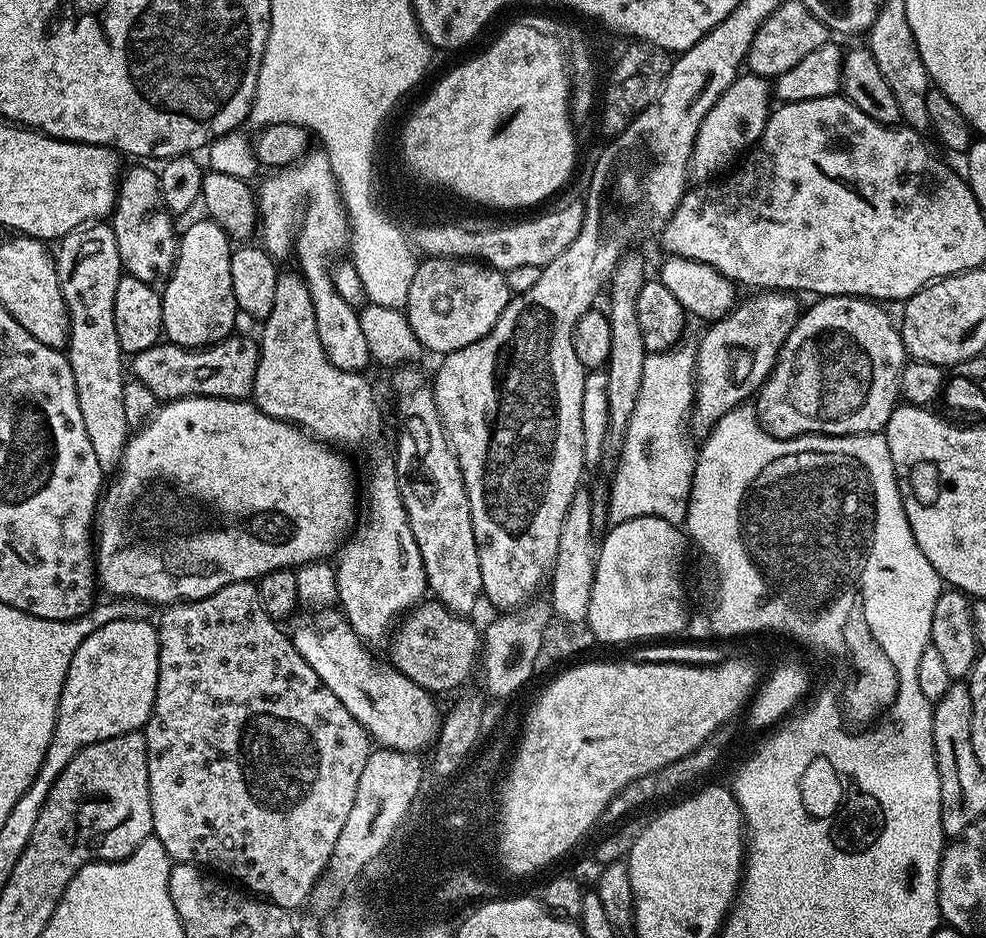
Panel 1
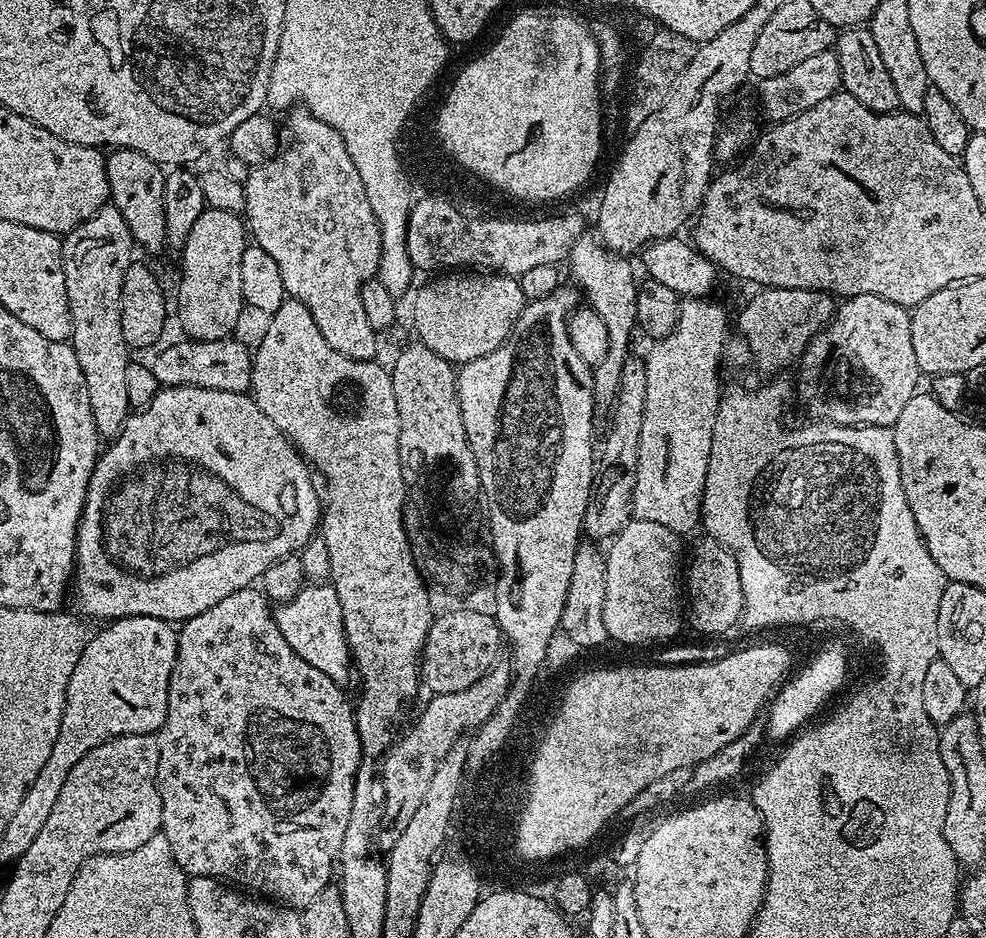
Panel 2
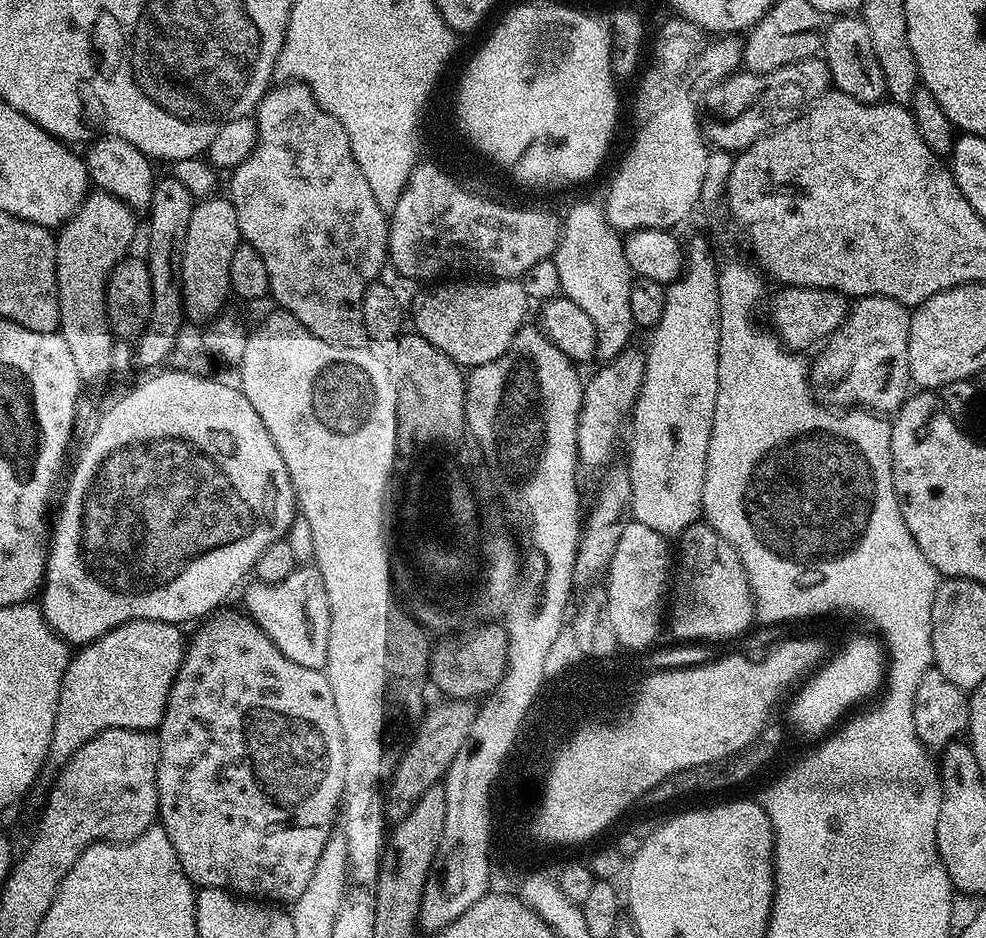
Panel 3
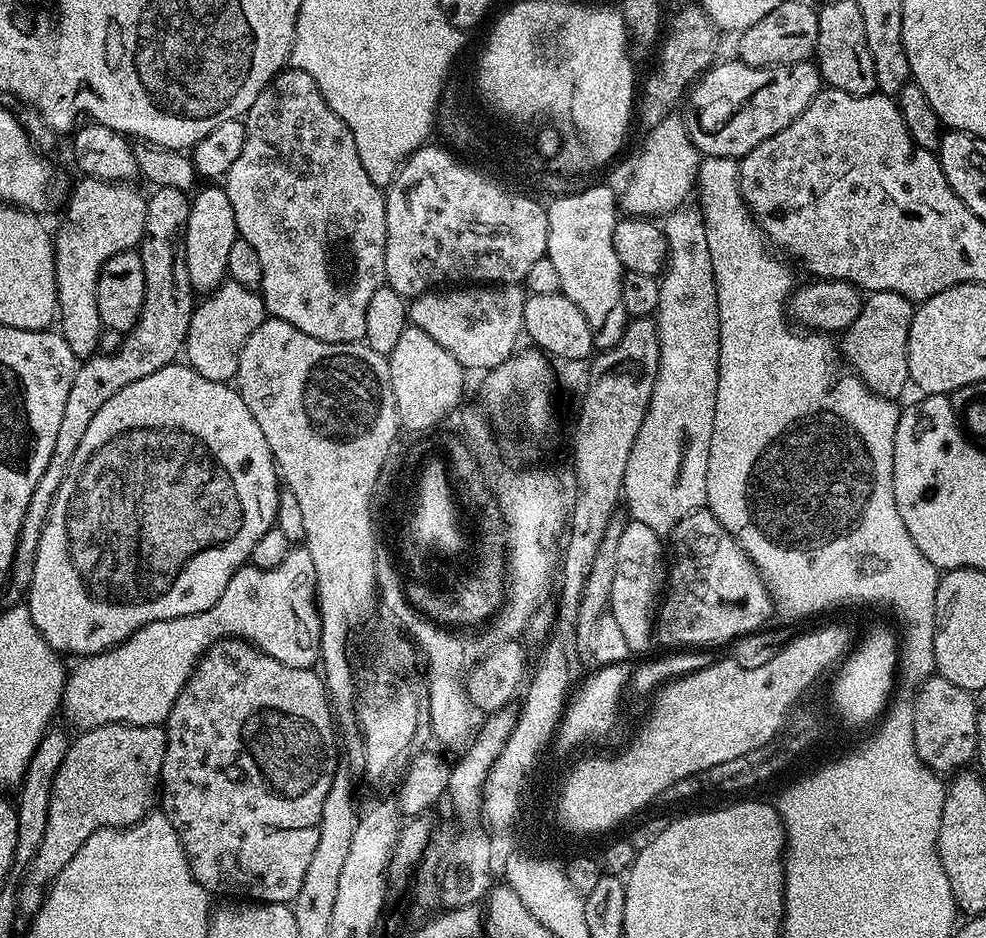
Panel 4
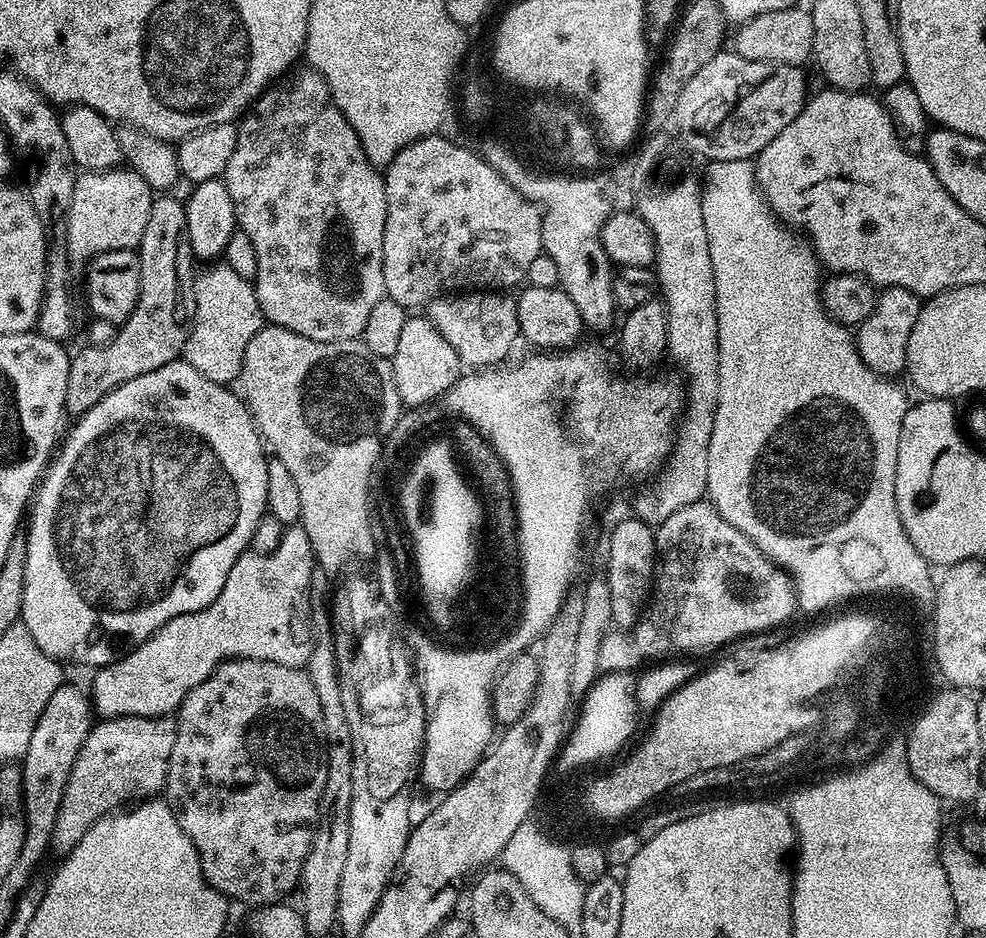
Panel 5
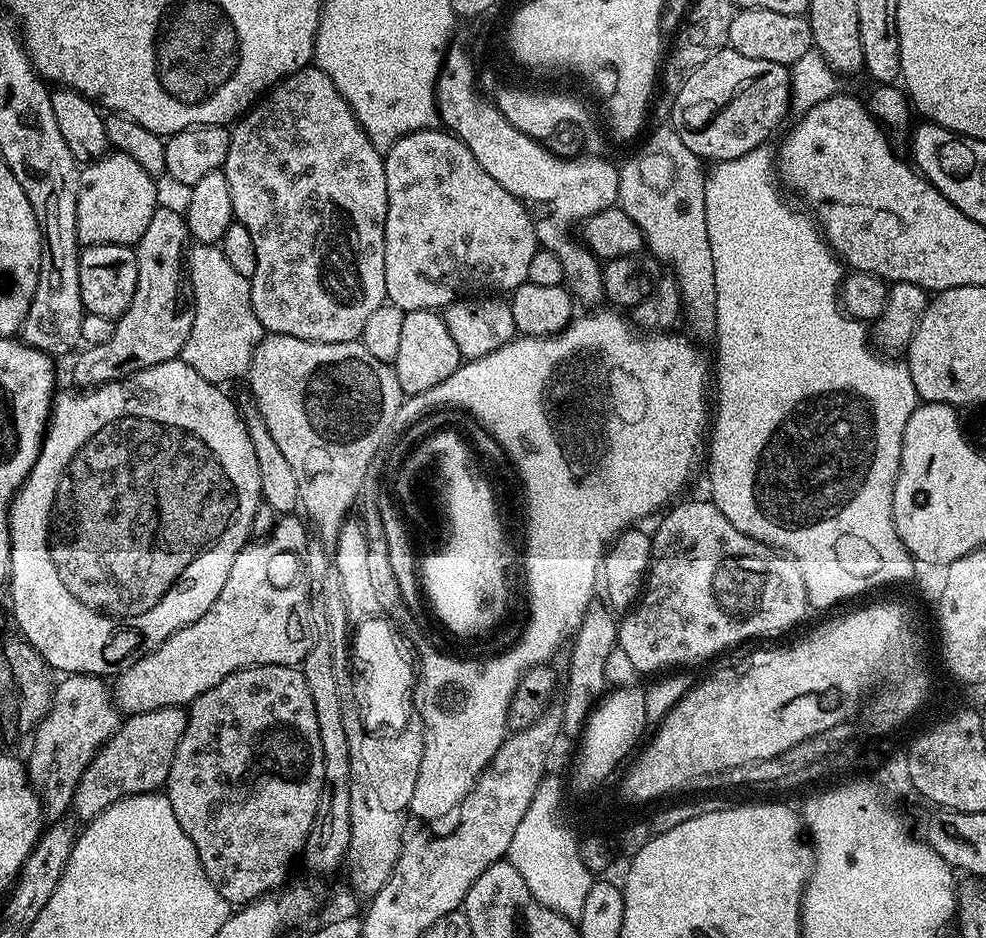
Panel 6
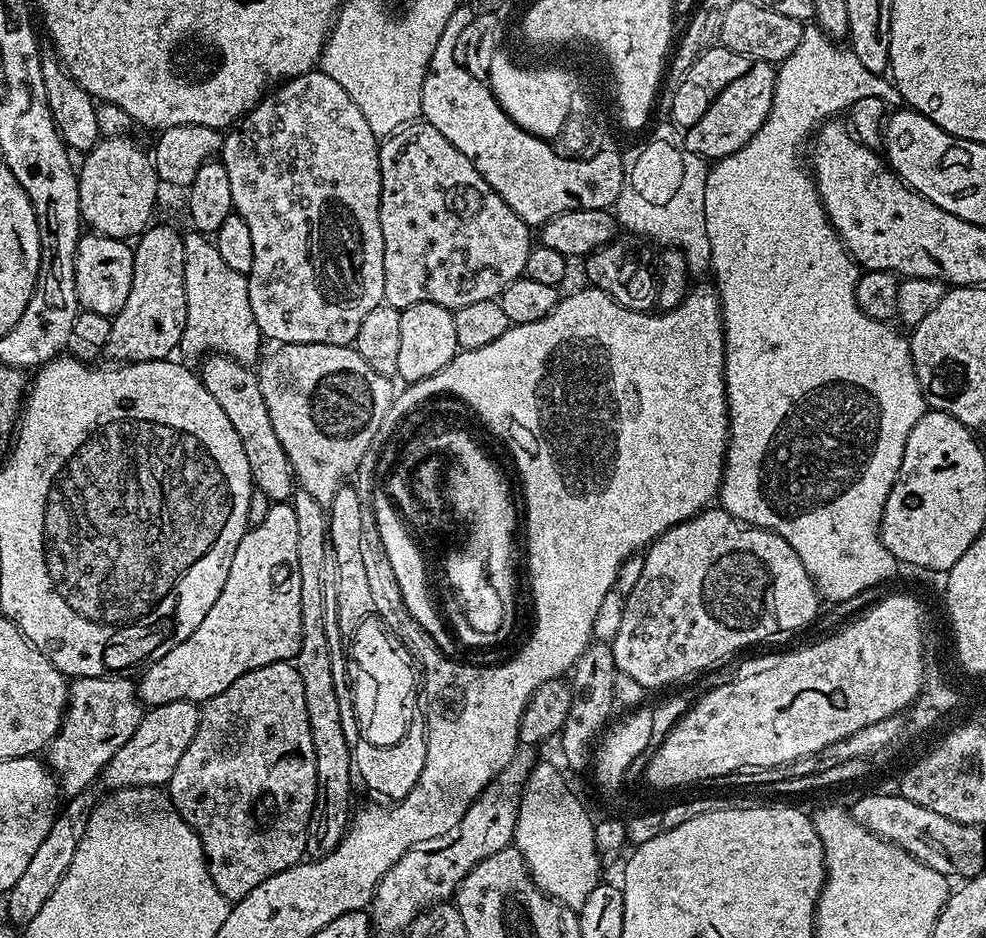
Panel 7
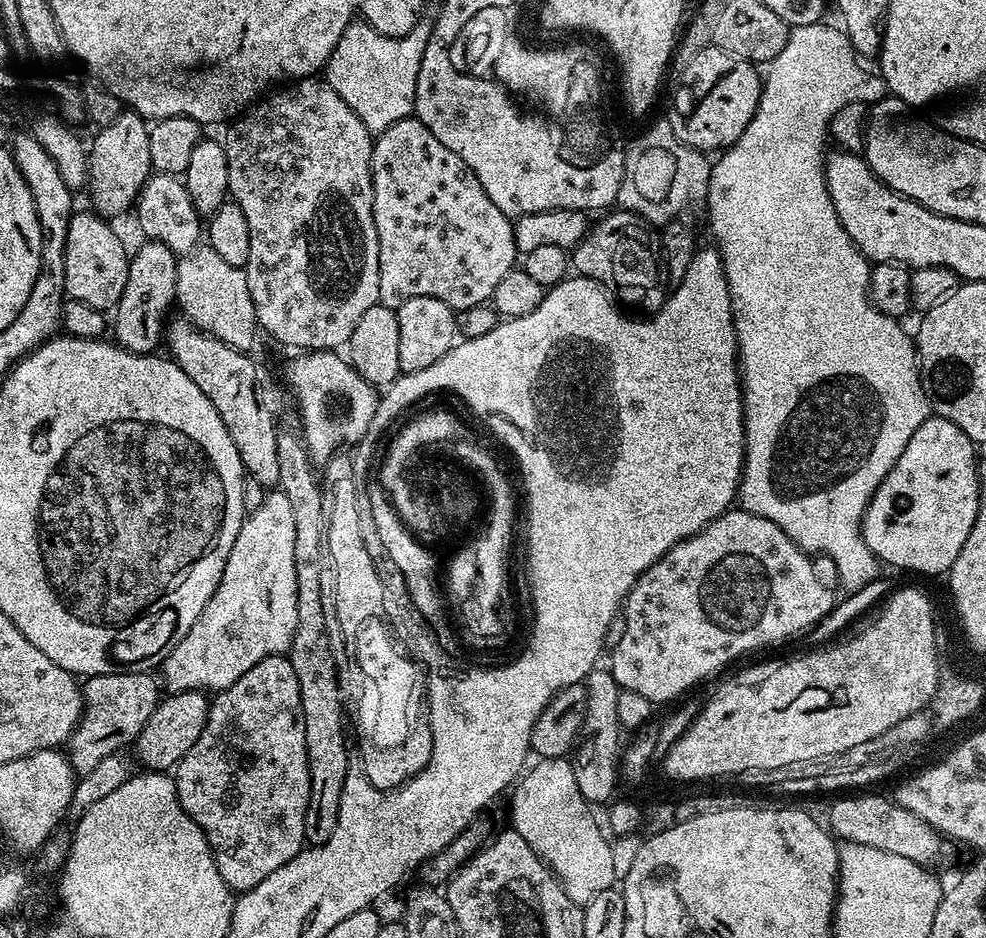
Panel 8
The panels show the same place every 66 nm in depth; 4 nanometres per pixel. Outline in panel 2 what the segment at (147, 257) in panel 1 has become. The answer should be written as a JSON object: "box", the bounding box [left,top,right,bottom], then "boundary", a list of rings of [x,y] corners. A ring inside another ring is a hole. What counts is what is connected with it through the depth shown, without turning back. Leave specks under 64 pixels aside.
{"box":[104,148,165,252],"boundary":[[[113,148],[105,155],[104,166],[108,179],[111,207],[118,210],[133,241],[148,252],[165,247],[164,215],[162,214],[162,186],[165,173],[161,165],[129,148]]]}

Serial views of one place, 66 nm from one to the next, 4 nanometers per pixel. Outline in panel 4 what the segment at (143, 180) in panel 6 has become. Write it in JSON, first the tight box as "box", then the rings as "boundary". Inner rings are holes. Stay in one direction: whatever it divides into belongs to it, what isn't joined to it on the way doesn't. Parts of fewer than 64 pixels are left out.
{"box":[54,178,148,358],"boundary":[[[80,178],[72,197],[68,200],[68,209],[64,212],[64,221],[60,229],[54,232],[54,247],[56,250],[56,306],[58,309],[58,331],[70,346],[73,356],[87,358],[97,351],[96,343],[100,340],[102,325],[98,314],[98,298],[96,283],[100,277],[102,266],[119,252],[135,249],[140,239],[144,237],[146,226],[146,206],[148,201],[145,193],[132,188],[131,183],[114,180],[93,180]]]}

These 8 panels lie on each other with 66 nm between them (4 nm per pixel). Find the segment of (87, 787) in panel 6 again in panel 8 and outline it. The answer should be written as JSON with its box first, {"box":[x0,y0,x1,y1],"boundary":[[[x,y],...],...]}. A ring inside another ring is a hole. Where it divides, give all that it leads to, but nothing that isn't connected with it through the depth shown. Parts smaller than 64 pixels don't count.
{"box":[134,691,210,773],"boundary":[[[203,691],[198,692],[174,692],[168,695],[165,695],[163,699],[161,699],[160,703],[156,705],[156,709],[154,710],[154,714],[150,714],[150,718],[146,722],[146,726],[142,726],[142,734],[137,740],[134,741],[134,749],[136,748],[135,755],[138,757],[140,755],[140,760],[144,763],[143,767],[145,769],[151,770],[153,772],[163,772],[167,773],[169,770],[175,769],[176,765],[179,764],[180,759],[186,754],[186,750],[190,750],[190,746],[194,746],[194,742],[198,742],[198,734],[202,734],[202,726],[206,726],[206,718],[208,717],[208,706],[210,700],[207,695]]]}

